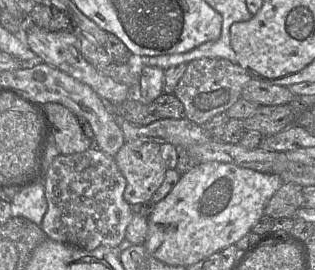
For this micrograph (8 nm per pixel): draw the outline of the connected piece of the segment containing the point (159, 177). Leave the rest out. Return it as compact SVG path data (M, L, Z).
M125 142L115 155L116 164L126 179L124 199L131 206L150 201L164 181L167 169L160 146L153 142Z

